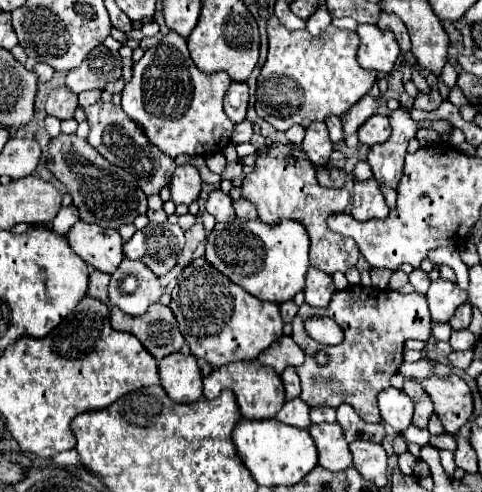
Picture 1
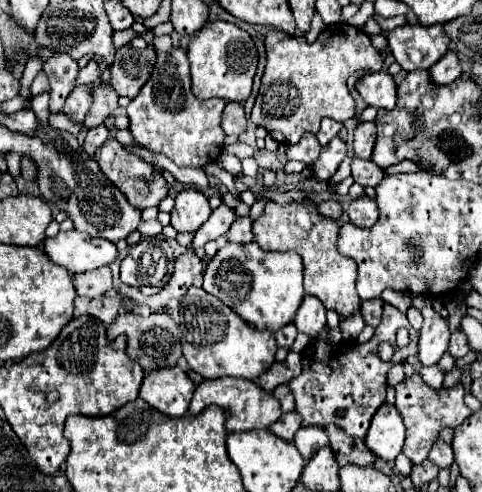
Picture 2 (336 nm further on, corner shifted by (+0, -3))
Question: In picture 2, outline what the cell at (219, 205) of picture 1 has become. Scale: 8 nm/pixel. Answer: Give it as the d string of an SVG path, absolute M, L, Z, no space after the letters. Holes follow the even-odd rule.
M222 204L220 208L216 208L216 210L210 214L210 218L196 230L194 240L192 240L192 250L202 248L206 242L218 240L220 236L224 236L224 234L230 230L230 226L232 226L234 220L236 220L236 214L234 214L234 210L228 208L226 204Z

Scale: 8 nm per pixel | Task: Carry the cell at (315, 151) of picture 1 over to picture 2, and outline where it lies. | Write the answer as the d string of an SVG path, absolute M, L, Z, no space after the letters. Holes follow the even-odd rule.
M304 134L298 144L286 146L286 158L304 162L306 166L312 166L320 156L320 142L314 134Z

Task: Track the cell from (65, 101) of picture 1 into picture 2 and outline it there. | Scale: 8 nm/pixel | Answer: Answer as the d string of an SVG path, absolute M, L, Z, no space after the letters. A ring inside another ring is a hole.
M84 84L84 86L78 86L68 98L66 98L66 104L64 104L64 112L74 120L74 122L82 122L86 112L90 110L90 104L92 104L92 86Z

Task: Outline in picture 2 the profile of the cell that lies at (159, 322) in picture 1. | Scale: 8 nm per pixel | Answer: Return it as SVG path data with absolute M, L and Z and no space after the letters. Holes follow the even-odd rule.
M132 312L120 314L116 316L116 320L108 326L106 336L112 340L118 334L126 334L128 338L128 346L126 346L126 354L138 362L144 372L150 370L160 370L160 368L168 368L168 366L176 366L178 358L182 356L182 348L180 348L180 326L168 316L168 314L150 314L150 316L138 316Z

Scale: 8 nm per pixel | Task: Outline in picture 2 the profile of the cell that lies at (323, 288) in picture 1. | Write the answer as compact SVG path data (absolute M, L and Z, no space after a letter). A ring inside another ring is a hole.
M306 296L296 318L294 326L298 332L306 334L308 338L316 338L326 328L326 308L314 296Z

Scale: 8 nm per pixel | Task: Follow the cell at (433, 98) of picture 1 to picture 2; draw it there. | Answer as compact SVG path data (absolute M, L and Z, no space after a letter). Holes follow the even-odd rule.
M454 50L446 52L446 56L430 68L430 76L432 76L434 84L450 84L456 78L460 78L462 68L460 68L460 60L458 60L456 52Z

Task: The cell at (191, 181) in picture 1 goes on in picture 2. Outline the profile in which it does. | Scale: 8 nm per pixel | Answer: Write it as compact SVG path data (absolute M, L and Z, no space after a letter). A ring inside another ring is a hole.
M186 188L178 192L176 206L172 210L172 226L176 232L196 232L212 214L208 198L194 190Z

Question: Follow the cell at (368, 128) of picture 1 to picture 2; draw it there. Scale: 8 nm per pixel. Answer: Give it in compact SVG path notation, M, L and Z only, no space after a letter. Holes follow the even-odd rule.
M374 122L358 124L354 130L354 156L362 160L370 160L374 140L376 140L376 124Z

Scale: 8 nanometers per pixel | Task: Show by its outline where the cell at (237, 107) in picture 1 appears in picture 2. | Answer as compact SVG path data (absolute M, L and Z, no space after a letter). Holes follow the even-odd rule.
M234 102L226 104L222 116L222 130L224 134L236 134L236 136L246 130L246 116L242 104L234 104Z

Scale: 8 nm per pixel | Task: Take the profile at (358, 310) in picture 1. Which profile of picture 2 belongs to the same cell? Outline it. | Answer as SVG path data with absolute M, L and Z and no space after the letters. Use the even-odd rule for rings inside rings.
M384 304L382 322L376 328L374 336L366 344L348 344L340 342L340 346L330 346L326 342L324 330L316 342L312 342L304 354L302 364L304 370L300 376L290 380L290 390L296 398L296 412L302 416L302 426L320 426L326 428L328 424L336 424L352 438L364 438L370 426L372 416L376 410L386 402L386 374L394 364L406 361L409 356L418 352L418 332L410 326L406 314L398 308ZM398 328L406 328L410 334L410 344L406 348L396 346L396 332ZM390 342L394 346L391 362L382 362L378 356L378 344Z

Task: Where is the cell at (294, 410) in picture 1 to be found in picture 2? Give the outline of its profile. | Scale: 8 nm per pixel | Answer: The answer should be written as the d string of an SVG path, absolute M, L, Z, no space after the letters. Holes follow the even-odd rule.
M288 412L288 414L282 414L280 420L270 426L270 432L280 436L286 442L292 442L296 430L300 428L300 422L302 422L302 418L298 412Z

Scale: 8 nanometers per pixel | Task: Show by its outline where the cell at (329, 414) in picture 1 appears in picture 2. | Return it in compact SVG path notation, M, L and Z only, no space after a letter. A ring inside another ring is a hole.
M300 428L300 432L296 432L294 436L294 444L300 450L304 462L308 462L322 446L328 444L328 436L324 432L324 428Z

